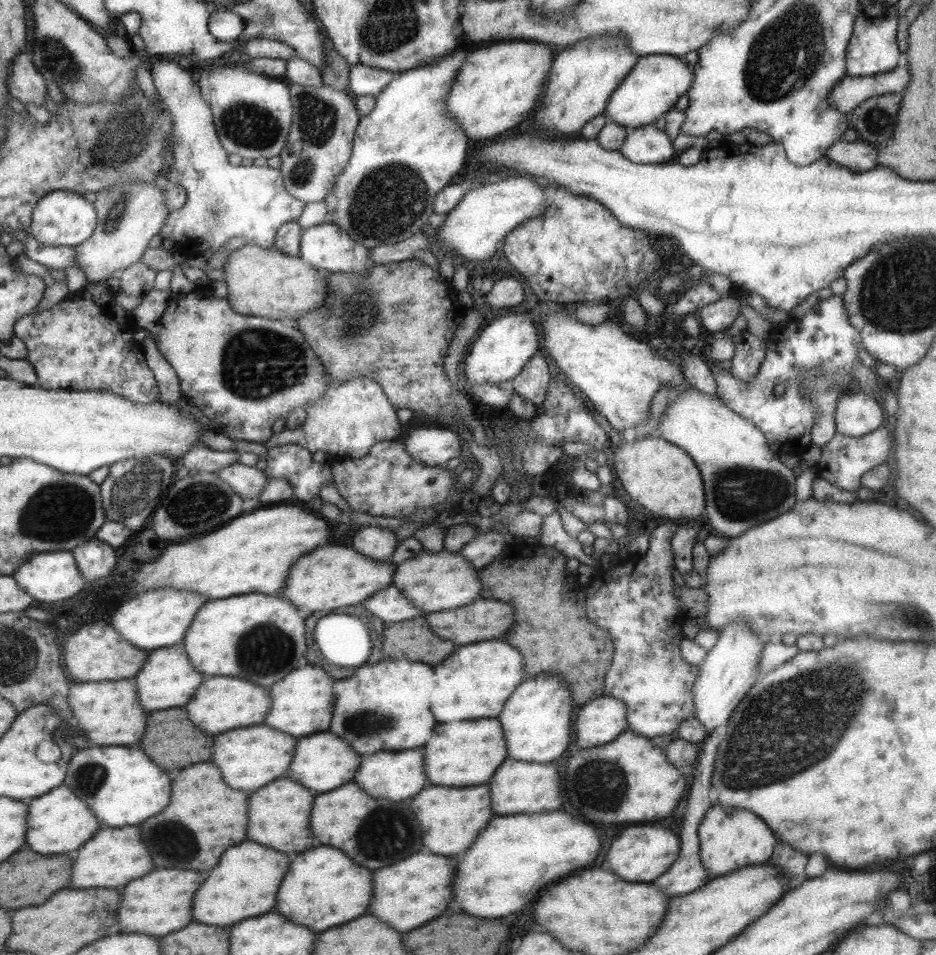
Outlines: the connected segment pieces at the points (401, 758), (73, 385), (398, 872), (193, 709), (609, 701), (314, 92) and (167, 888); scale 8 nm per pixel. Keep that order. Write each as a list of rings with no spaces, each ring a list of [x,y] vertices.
[[[416,748],[404,752],[377,752],[364,756],[353,781],[360,784],[362,790],[366,790],[366,794],[370,794],[372,798],[390,798],[394,802],[402,802],[426,788],[424,752]]]
[[[98,282],[96,284],[89,283],[84,289],[75,292],[69,292],[68,297],[64,298],[62,302],[44,310],[44,311],[34,311],[30,314],[24,315],[19,321],[16,321],[14,325],[15,335],[24,341],[27,346],[28,354],[27,359],[34,365],[36,369],[36,374],[38,375],[38,380],[40,381],[39,386],[50,390],[76,390],[76,392],[82,392],[82,390],[96,390],[100,392],[118,394],[124,398],[128,398],[132,402],[154,402],[159,400],[159,386],[157,380],[154,378],[154,373],[152,369],[146,363],[146,359],[143,353],[143,348],[141,342],[134,338],[135,331],[139,328],[136,325],[134,317],[130,310],[123,308],[116,302],[115,296],[118,292],[114,292],[108,286],[107,282]]]
[[[414,854],[402,862],[376,870],[374,898],[368,912],[378,916],[398,932],[410,932],[412,928],[440,916],[448,908],[452,900],[452,890],[446,886],[450,886],[452,876],[452,862],[440,854]]]
[[[204,675],[202,683],[188,701],[188,716],[194,726],[208,734],[222,734],[238,726],[252,726],[265,722],[266,714],[272,706],[268,688],[256,686],[242,678]]]
[[[602,694],[600,698],[590,700],[586,706],[581,705],[576,716],[576,742],[580,748],[590,748],[590,746],[602,746],[612,742],[620,733],[628,728],[626,706],[622,700]]]
[[[288,83],[294,107],[293,123],[281,159],[286,190],[305,203],[325,201],[336,175],[348,164],[361,116],[355,96],[328,85],[306,86]]]
[[[158,868],[142,878],[136,878],[124,888],[122,902],[118,908],[118,926],[120,932],[126,934],[140,933],[150,936],[166,936],[190,924],[194,918],[190,916],[192,910],[192,896],[200,888],[204,876],[196,870],[164,870]]]

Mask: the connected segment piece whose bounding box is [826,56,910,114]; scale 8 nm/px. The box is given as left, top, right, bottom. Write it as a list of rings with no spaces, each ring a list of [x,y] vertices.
[[[906,56],[900,64],[888,73],[878,73],[866,77],[847,76],[830,92],[828,103],[842,113],[850,114],[864,100],[890,92],[902,93],[910,82],[910,70]]]

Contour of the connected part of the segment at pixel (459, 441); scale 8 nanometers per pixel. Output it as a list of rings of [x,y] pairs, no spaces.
[[[417,425],[410,429],[402,442],[412,459],[428,466],[444,466],[451,458],[460,456],[464,439],[454,428]]]

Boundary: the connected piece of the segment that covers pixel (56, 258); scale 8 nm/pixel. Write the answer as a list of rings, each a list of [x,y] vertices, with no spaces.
[[[28,230],[26,233],[25,254],[43,264],[48,269],[65,269],[74,266],[73,246],[46,246]]]

